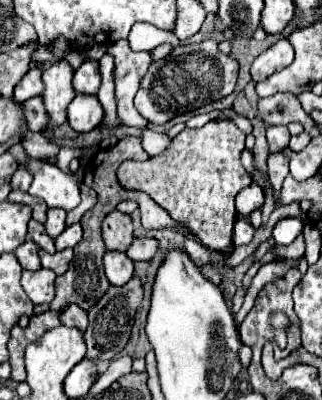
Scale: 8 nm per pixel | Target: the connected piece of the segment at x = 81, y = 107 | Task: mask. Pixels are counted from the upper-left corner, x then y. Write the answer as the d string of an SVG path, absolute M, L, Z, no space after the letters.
M77 94L67 108L67 116L69 116L67 118L69 126L75 132L91 132L93 128L97 128L101 124L103 108L101 108L97 96Z

